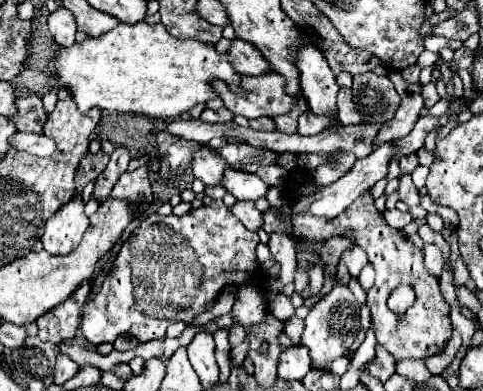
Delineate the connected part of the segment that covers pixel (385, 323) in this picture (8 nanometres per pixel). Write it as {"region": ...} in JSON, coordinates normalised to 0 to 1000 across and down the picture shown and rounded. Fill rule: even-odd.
{"region":[[[760,483],[735,509],[731,524],[714,535],[714,545],[694,560],[669,560],[644,545],[607,545],[607,606],[619,616],[677,616],[685,606],[714,606],[760,647],[760,662],[776,688],[776,724],[760,744],[760,785],[772,811],[781,882],[797,887],[818,923],[876,918],[913,903],[938,857],[938,831],[930,816],[934,790],[909,744],[909,714],[880,688],[876,642],[863,637],[826,586],[810,586],[793,550],[776,535],[772,514],[776,509]],[[830,724],[859,739],[859,775],[839,801],[822,806],[801,785],[801,765]]]}

